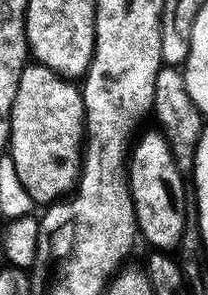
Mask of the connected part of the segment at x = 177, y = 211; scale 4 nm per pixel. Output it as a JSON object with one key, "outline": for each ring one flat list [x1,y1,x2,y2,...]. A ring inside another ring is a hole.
{"outline":[[152,128,153,130,149,130,145,135,142,136,141,139,138,140,137,143,132,143,131,149,127,154,127,185,129,187,129,198,133,201,133,214,137,218,137,228,140,234,140,237,143,239,146,238,150,243,148,244,150,247,156,248,158,250,168,251,170,249,169,246,176,247,178,243,181,241,181,233,183,232,184,224,185,224,185,206,187,203,187,197,185,197,185,186,187,190,187,182,181,173,181,169,175,164,175,160,173,159,173,153,171,152,171,148,167,144,167,140,165,139,165,135,161,133,160,129]]}

